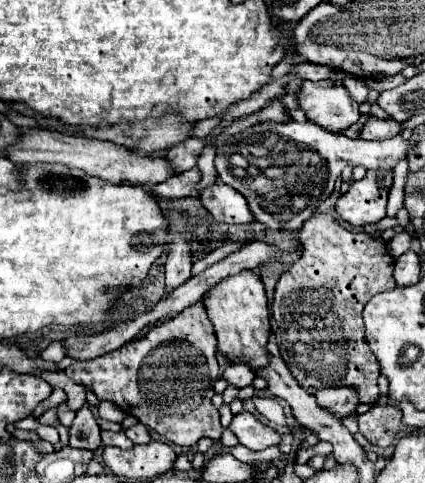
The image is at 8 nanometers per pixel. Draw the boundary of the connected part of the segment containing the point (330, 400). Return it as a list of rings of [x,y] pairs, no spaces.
[[[321,388],[317,390],[315,400],[323,410],[331,412],[339,420],[351,416],[359,404],[355,390],[351,388]]]

